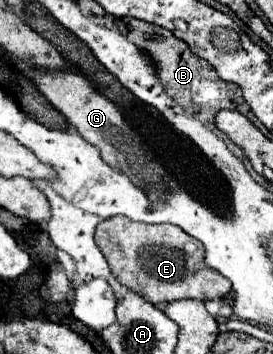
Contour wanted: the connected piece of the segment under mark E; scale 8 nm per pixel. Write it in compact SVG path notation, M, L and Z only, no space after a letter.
M112 216L98 224L96 244L116 280L132 292L142 292L142 296L154 306L180 298L222 298L230 292L230 280L204 266L202 244L178 226L144 224L132 222L124 216Z

